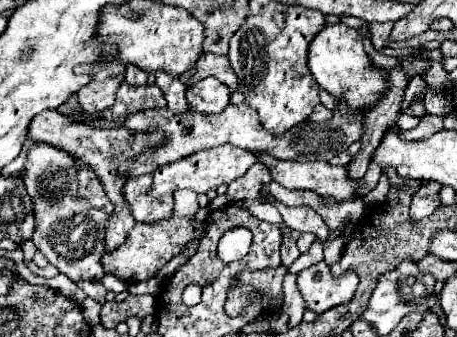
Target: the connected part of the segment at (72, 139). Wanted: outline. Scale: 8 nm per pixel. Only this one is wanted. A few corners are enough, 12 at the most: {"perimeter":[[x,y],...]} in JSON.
{"perimeter":[[40,112],[28,138],[76,156],[98,172],[116,206],[106,250],[136,224],[118,162],[164,146],[164,132],[110,130]]}

